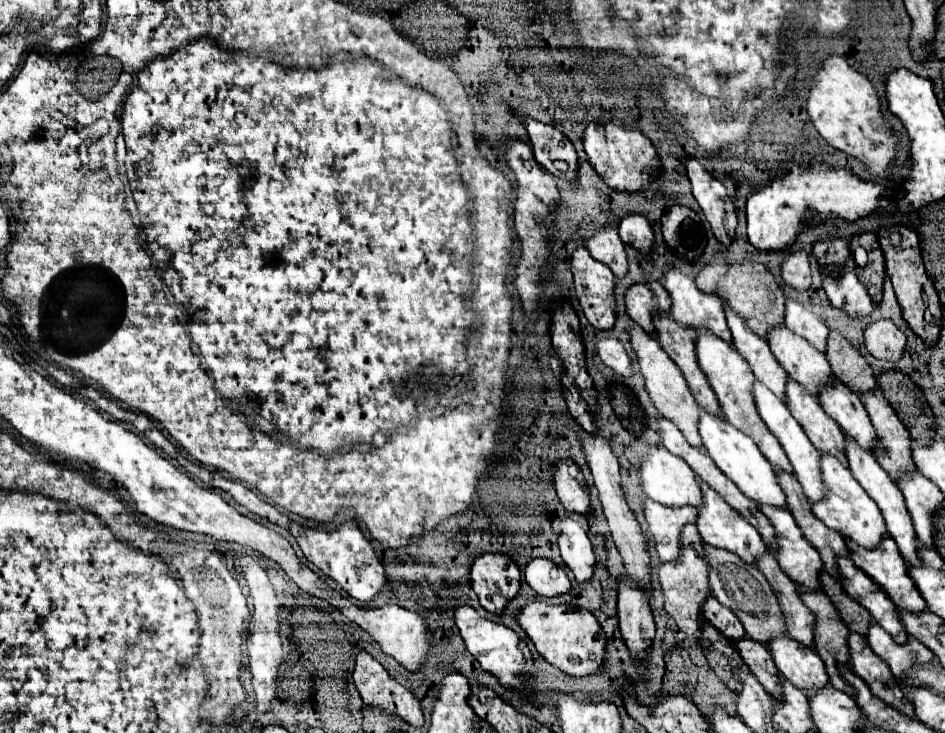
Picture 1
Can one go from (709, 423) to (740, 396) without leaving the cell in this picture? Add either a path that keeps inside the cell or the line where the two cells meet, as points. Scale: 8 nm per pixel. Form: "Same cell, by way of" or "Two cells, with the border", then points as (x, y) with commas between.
Two cells, with the border (722, 416), (734, 428), (738, 428), (738, 430), (750, 436), (758, 445), (760, 452), (773, 465)

